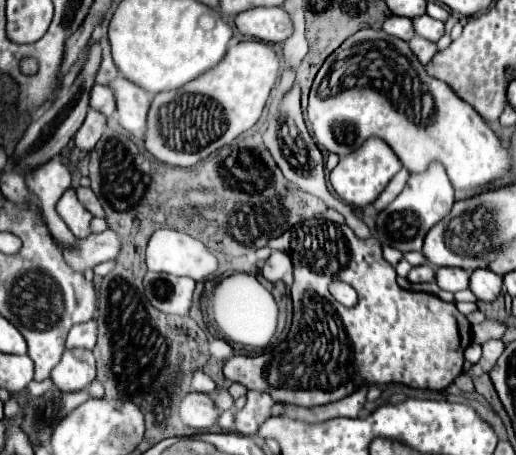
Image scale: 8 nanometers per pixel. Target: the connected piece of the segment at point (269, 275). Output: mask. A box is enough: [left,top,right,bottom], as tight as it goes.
[263,252,293,282]

